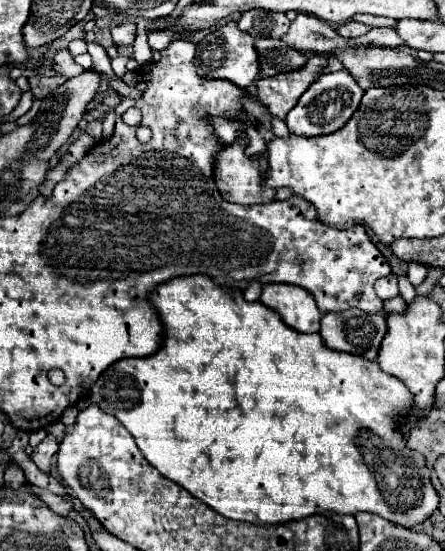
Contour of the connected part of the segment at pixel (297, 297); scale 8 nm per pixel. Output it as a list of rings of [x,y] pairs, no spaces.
[[[270,283],[264,285],[258,301],[276,311],[280,319],[294,331],[318,333],[320,329],[322,315],[306,289],[288,283]]]

